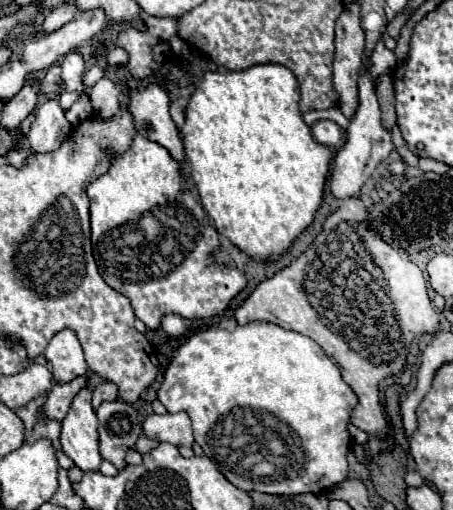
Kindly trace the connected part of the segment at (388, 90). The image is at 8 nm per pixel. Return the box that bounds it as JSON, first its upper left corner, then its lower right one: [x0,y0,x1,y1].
[377,75,397,131]

